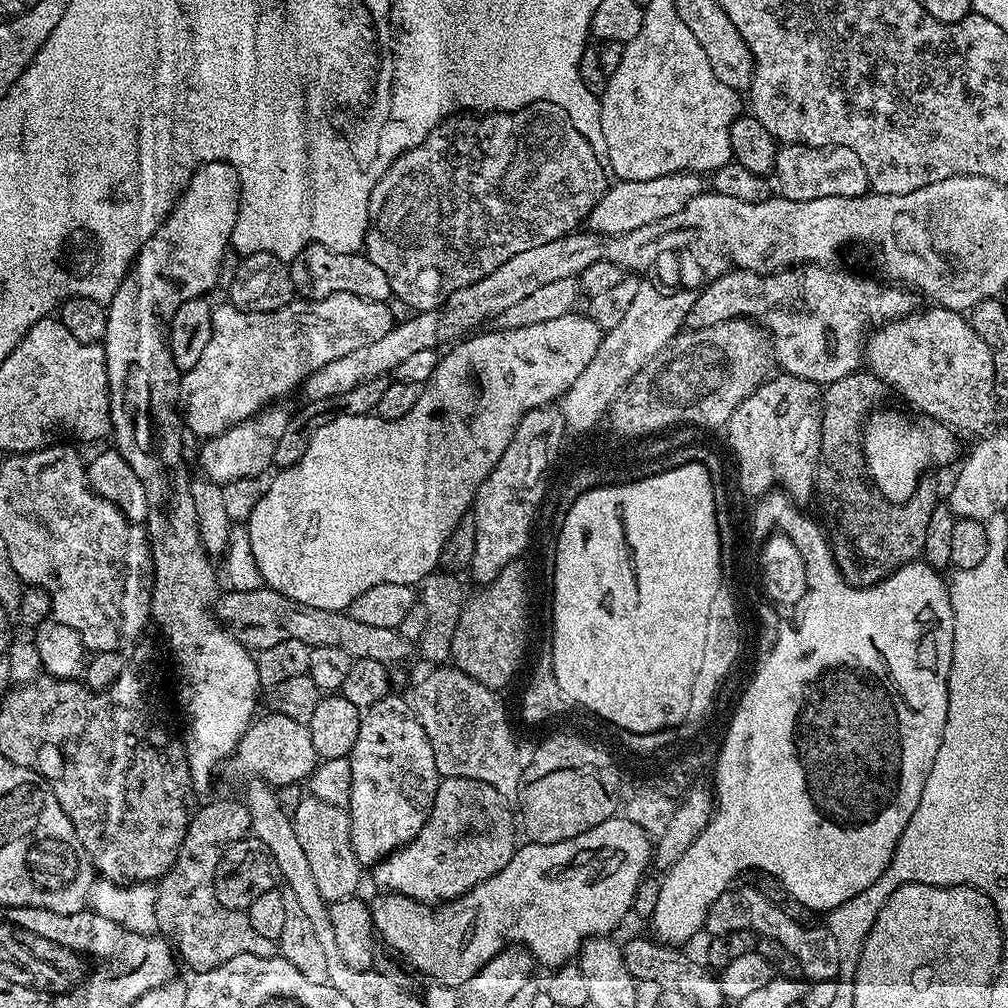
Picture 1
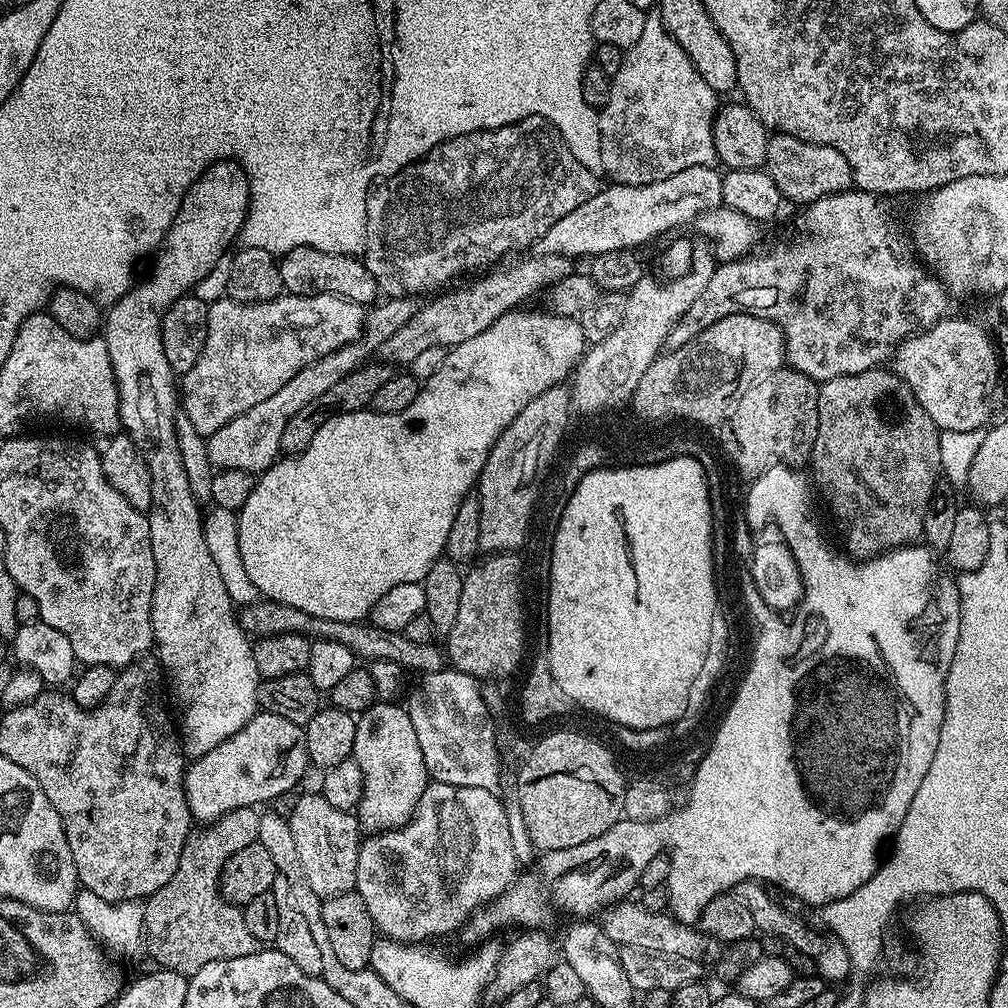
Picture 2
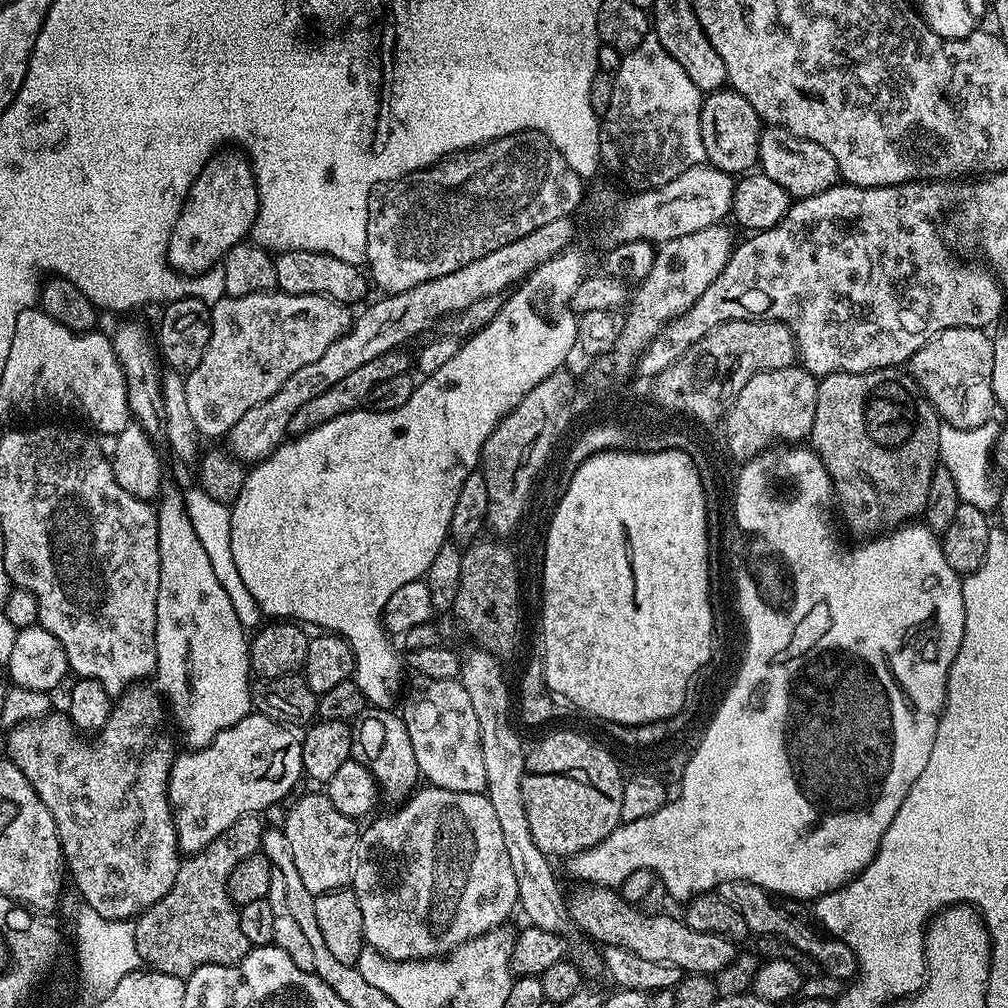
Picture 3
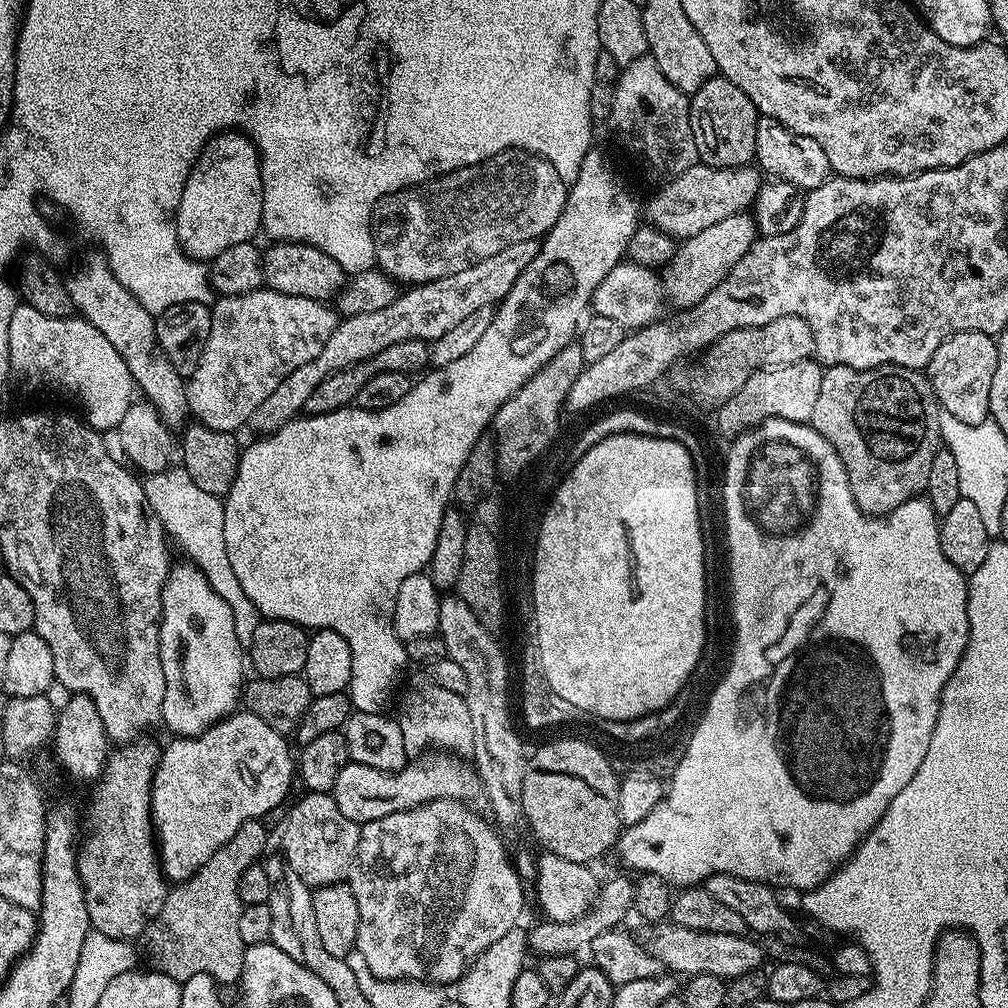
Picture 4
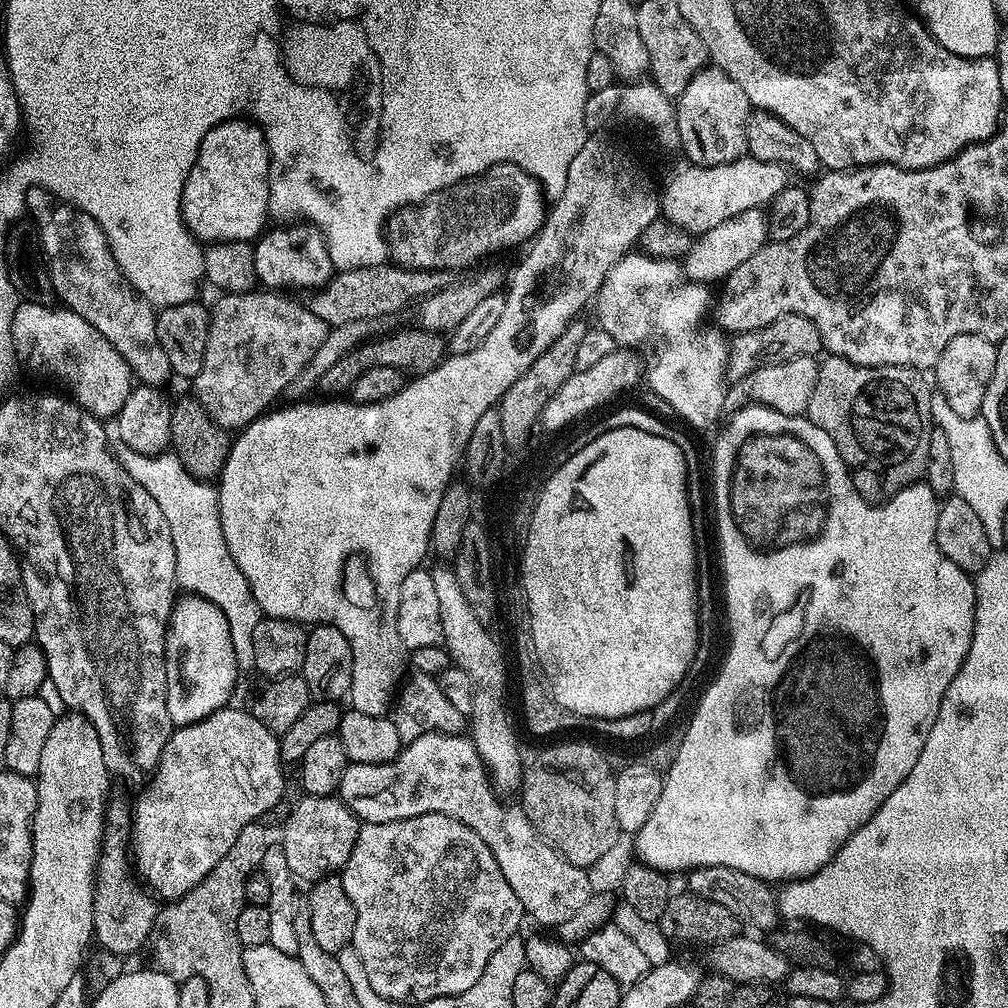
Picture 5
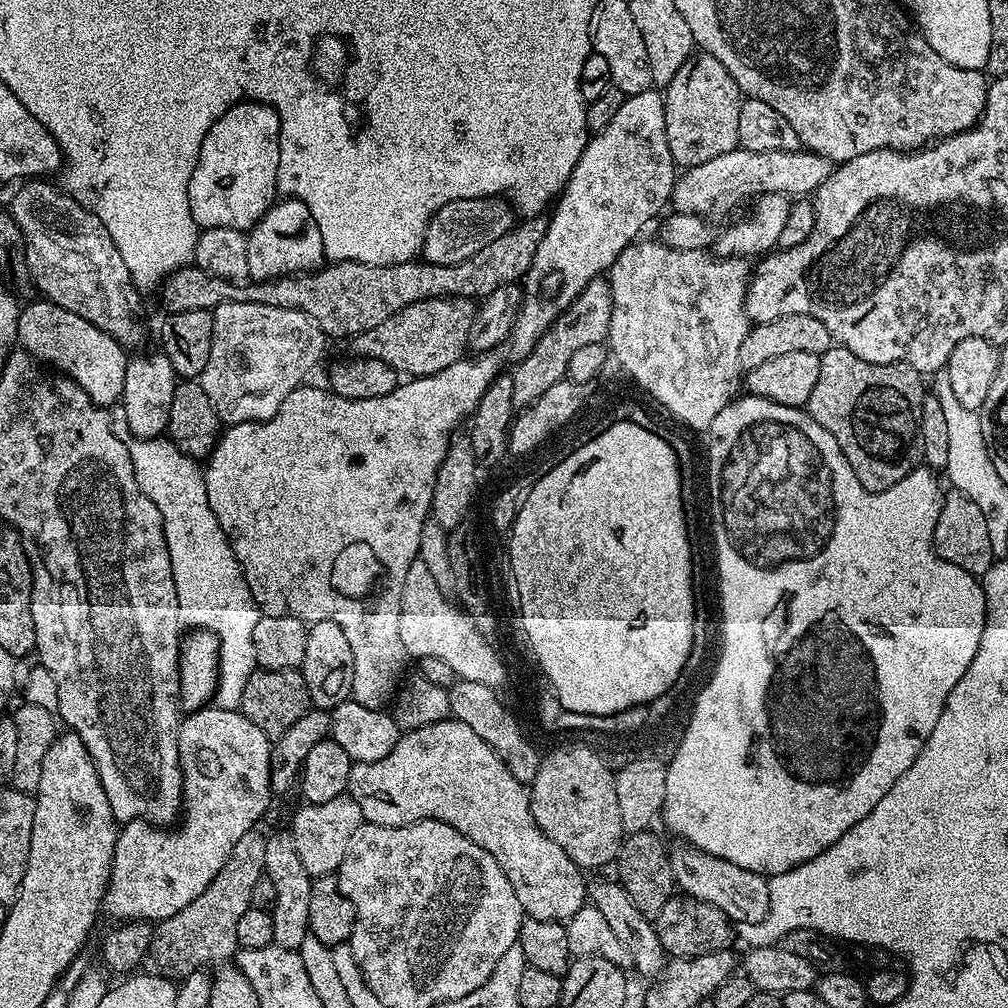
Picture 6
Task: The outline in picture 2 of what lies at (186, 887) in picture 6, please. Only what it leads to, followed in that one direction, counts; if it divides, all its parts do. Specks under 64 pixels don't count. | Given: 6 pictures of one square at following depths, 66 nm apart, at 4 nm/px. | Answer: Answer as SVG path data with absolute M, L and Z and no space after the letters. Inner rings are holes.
M260 710L250 718L250 722L246 722L246 726L242 726L242 730L238 730L238 734L226 738L226 742L202 756L195 757L187 765L184 773L184 797L193 821L201 820L199 823L207 826L232 810L256 808L267 800L276 800L279 796L286 795L303 778L307 768L310 768L310 761L304 728L286 718L278 718L278 714Z

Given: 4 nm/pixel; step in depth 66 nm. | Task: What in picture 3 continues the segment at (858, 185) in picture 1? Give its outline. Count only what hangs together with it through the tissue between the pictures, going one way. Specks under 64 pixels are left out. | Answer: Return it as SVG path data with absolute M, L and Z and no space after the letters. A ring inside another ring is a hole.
M765 127L760 133L758 154L759 171L774 178L774 182L778 182L778 186L793 198L822 194L822 190L830 190L840 180L838 162L834 162L834 154L830 154L830 150L818 146L818 142L798 138L798 134L790 134L790 130L785 128Z

